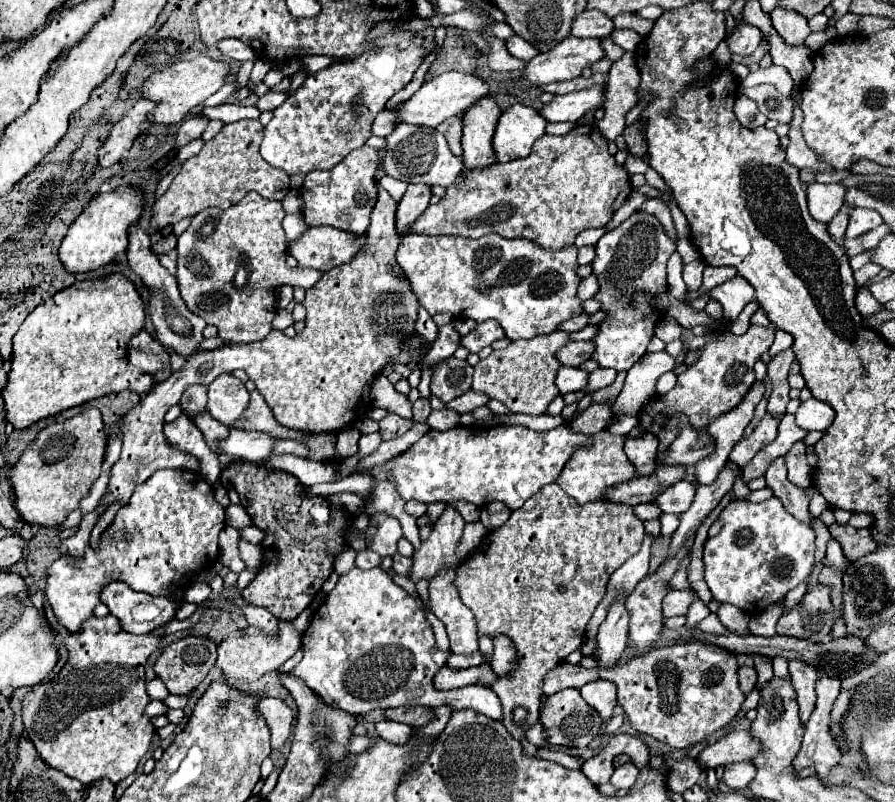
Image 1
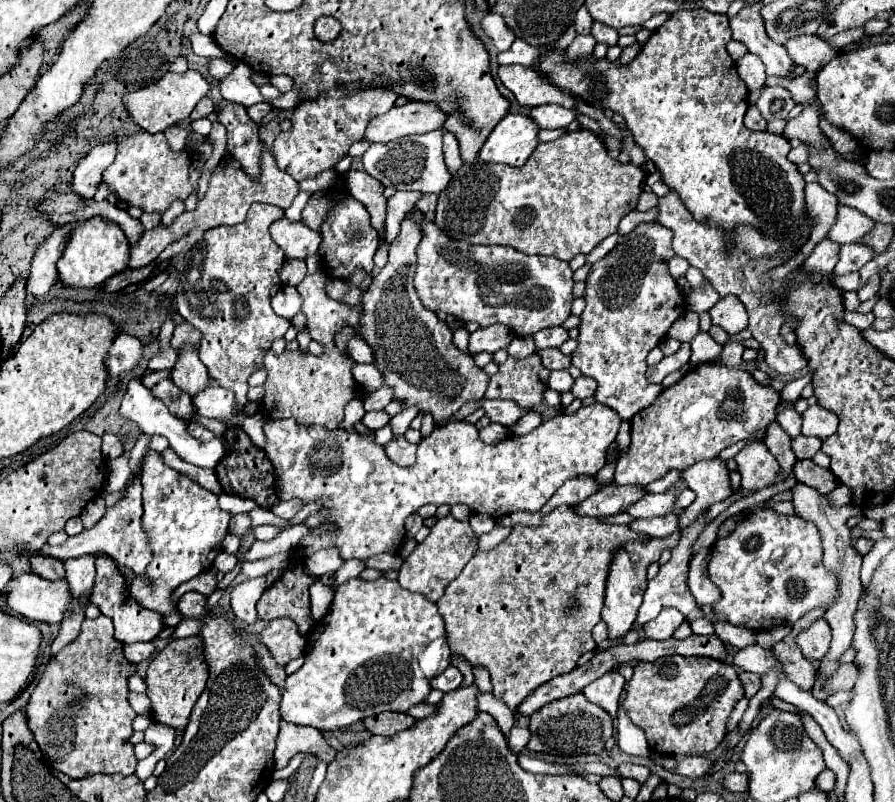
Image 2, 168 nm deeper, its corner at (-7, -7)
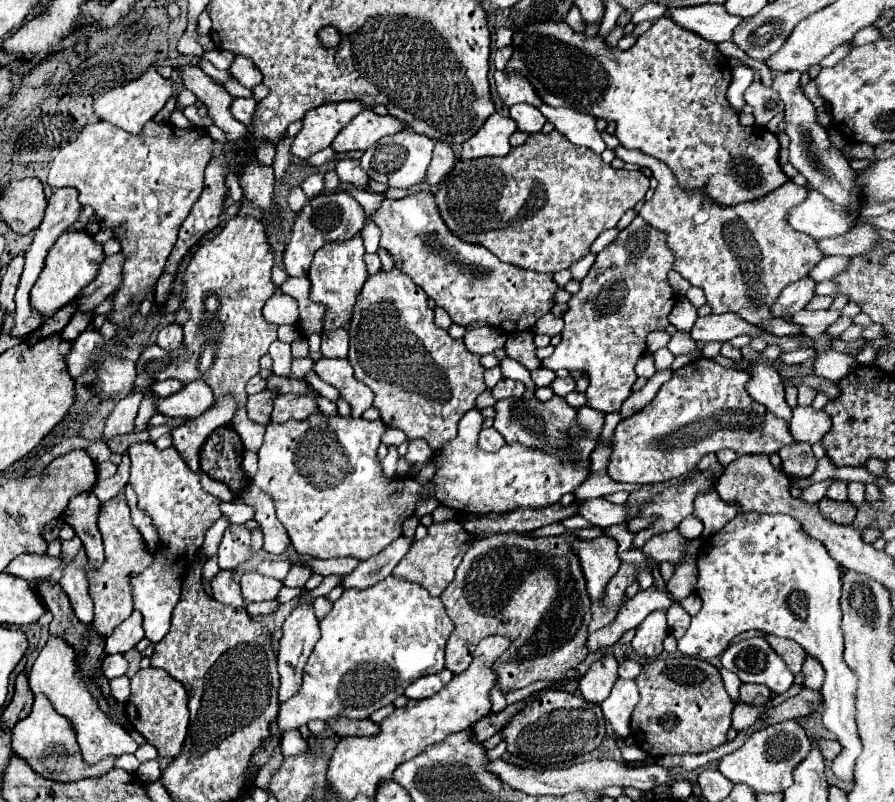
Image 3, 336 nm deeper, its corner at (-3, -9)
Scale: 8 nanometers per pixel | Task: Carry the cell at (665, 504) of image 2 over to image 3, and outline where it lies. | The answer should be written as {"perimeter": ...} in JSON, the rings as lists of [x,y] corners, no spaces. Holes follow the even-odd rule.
{"perimeter":[[[604,498],[584,500],[580,504],[580,516],[590,520],[594,526],[604,526],[604,528],[630,520],[630,514],[624,504],[612,504]]]}

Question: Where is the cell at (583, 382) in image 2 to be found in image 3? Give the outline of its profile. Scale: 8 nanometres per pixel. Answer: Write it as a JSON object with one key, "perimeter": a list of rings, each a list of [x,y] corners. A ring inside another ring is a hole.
{"perimeter":[[[568,376],[568,378],[556,378],[556,382],[550,388],[556,392],[556,396],[566,396],[568,392],[576,390],[576,380],[572,376]]]}

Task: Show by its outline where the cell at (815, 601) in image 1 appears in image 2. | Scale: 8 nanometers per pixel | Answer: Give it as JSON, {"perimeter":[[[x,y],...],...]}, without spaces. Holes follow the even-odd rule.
{"perimeter":[[[824,618],[816,620],[808,630],[800,632],[800,636],[796,638],[796,644],[800,646],[802,654],[812,660],[812,662],[820,662],[824,660],[828,648],[830,648],[830,626]]]}

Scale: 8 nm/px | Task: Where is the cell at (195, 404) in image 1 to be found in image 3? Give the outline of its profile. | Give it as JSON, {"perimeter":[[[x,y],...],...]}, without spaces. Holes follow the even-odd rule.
{"perimeter":[[[170,324],[166,328],[162,328],[158,332],[158,340],[156,344],[164,350],[180,350],[184,344],[184,336],[182,336],[182,326],[178,324]]]}

